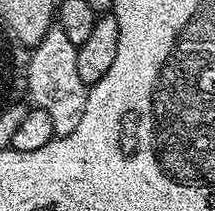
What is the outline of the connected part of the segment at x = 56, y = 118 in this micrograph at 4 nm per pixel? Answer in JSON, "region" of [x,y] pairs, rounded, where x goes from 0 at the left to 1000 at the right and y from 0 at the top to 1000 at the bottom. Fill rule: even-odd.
{"region":[[[247,123],[140,242],[158,289],[144,308],[144,398],[126,427],[140,488],[228,540],[260,645],[340,635],[377,578],[377,540],[395,540],[395,464],[414,412],[358,355],[358,218],[321,199],[302,142]]]}

